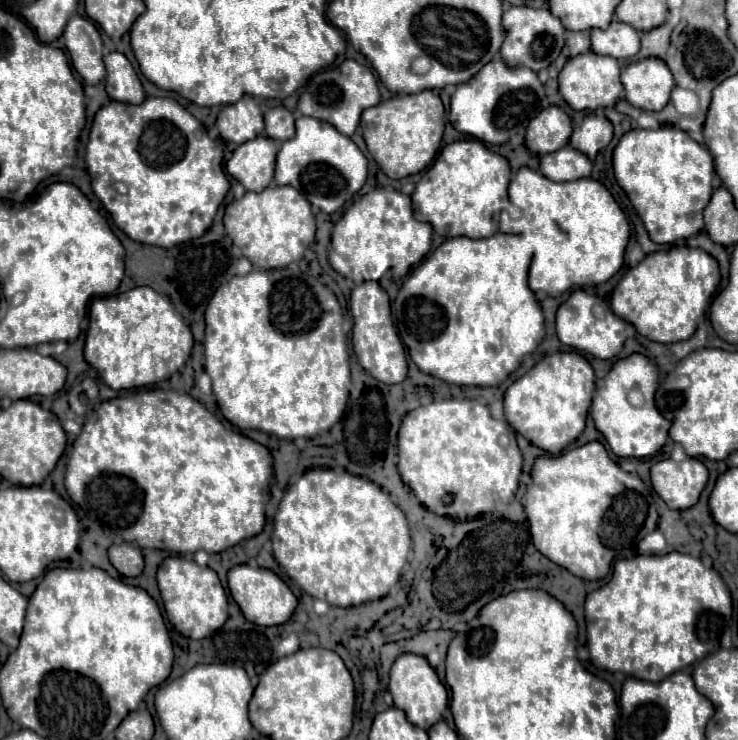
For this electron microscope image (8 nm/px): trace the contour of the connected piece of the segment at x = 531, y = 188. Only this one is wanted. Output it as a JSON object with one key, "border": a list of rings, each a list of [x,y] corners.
{"border":[[[524,166],[512,178],[508,194],[522,216],[520,220],[512,220],[508,212],[502,212],[500,230],[522,236],[532,246],[534,258],[528,266],[528,288],[532,292],[544,292],[556,298],[570,288],[598,286],[622,268],[630,224],[612,194],[598,180],[552,182],[542,172]]]}

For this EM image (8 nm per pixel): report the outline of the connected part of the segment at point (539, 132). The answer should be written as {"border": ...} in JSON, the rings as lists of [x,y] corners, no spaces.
{"border":[[[550,106],[530,120],[526,130],[526,148],[532,154],[556,152],[568,144],[572,120],[560,106]]]}

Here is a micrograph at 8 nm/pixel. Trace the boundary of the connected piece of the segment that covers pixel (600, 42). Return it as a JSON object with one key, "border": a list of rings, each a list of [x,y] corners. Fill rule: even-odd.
{"border":[[[612,20],[606,30],[592,30],[592,52],[614,58],[630,58],[640,50],[640,34],[630,24]]]}

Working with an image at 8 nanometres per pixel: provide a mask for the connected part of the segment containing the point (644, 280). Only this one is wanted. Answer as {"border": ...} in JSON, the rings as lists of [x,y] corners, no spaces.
{"border":[[[672,246],[668,250],[648,254],[638,266],[630,268],[624,274],[624,278],[612,292],[612,312],[616,312],[616,316],[624,318],[626,322],[634,324],[634,328],[650,340],[656,340],[662,344],[680,342],[690,338],[696,332],[698,320],[706,312],[706,306],[710,304],[710,298],[716,292],[718,284],[720,284],[720,268],[718,268],[718,262],[708,252],[700,248]]]}

